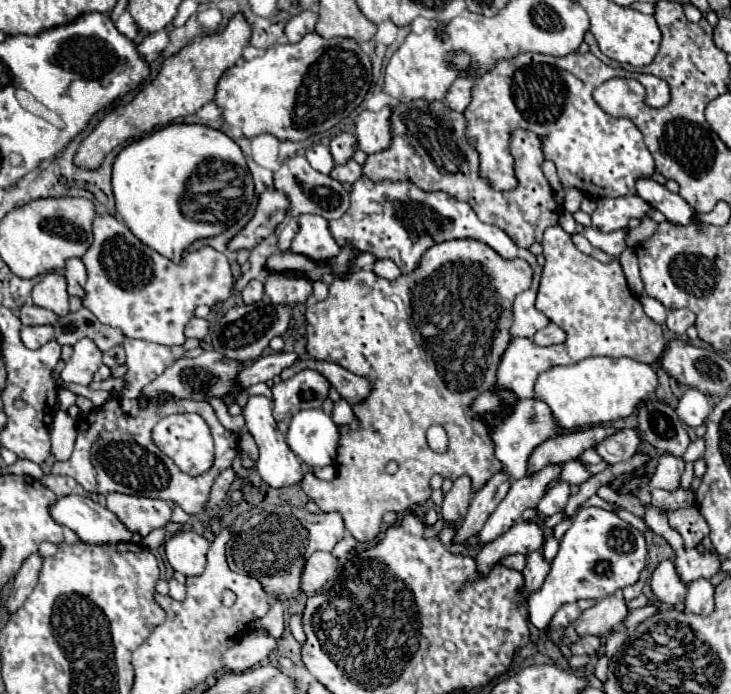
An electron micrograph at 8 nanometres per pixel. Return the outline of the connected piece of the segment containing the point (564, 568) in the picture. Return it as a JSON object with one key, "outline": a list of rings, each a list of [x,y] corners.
{"outline":[[[592,506],[582,508],[562,536],[560,550],[550,564],[550,574],[542,588],[528,600],[530,622],[536,628],[548,628],[552,616],[562,604],[574,600],[602,600],[624,586],[636,584],[646,566],[646,556],[646,540],[638,528],[620,520],[610,510]]]}

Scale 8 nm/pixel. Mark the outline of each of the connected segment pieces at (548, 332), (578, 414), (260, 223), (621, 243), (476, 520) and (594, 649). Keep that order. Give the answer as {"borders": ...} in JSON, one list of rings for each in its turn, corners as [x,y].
{"borders":[[[[548,324],[546,328],[542,328],[542,330],[538,330],[536,334],[534,334],[534,344],[538,344],[538,346],[550,346],[550,344],[562,344],[564,340],[566,340],[566,332],[562,330],[562,328],[558,328],[556,324]]],[[[586,358],[572,366],[554,366],[542,372],[534,384],[536,400],[552,410],[554,424],[562,430],[586,428],[592,424],[608,424],[626,418],[634,408],[656,390],[656,372],[652,366],[632,358]]],[[[266,190],[260,196],[254,218],[246,224],[246,228],[238,236],[230,240],[228,248],[230,250],[242,250],[242,248],[252,250],[260,240],[270,236],[284,222],[286,208],[290,208],[290,200],[286,200],[282,192]]],[[[584,228],[584,236],[588,238],[588,242],[594,248],[606,252],[612,258],[618,258],[626,250],[626,232],[624,230],[604,234],[604,232],[598,232],[594,228]]],[[[498,472],[486,482],[486,486],[482,490],[478,490],[472,496],[472,504],[468,508],[468,514],[464,516],[464,522],[456,532],[456,538],[454,538],[456,544],[468,542],[470,536],[474,536],[482,530],[490,512],[494,512],[494,508],[504,500],[508,488],[510,488],[510,480],[506,478],[504,472]]],[[[584,636],[580,642],[572,644],[570,650],[574,654],[586,654],[586,656],[596,656],[600,652],[600,638],[596,636]]]]}

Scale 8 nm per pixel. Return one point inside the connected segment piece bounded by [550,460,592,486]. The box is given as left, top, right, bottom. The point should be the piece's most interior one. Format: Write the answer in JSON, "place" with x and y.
{"place":[574,473]}

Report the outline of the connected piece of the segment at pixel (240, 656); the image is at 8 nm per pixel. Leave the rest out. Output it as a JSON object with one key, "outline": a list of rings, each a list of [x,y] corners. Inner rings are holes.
{"outline":[[[256,630],[252,634],[244,634],[234,642],[222,656],[224,670],[228,672],[244,672],[262,664],[270,652],[276,648],[276,640],[266,634],[266,630]]]}

